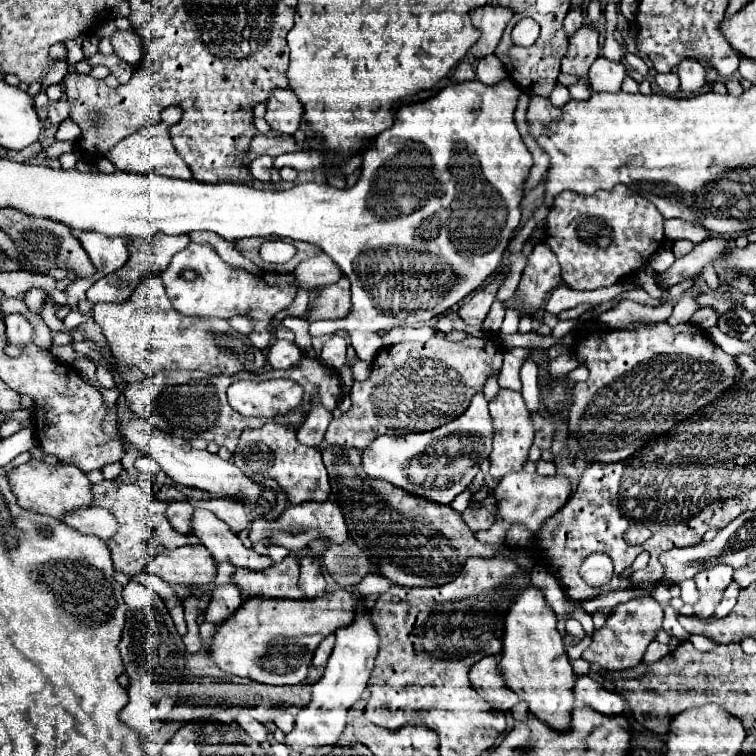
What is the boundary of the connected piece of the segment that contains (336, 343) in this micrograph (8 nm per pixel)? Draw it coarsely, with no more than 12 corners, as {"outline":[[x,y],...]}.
{"outline":[[331,336],[321,350],[321,362],[339,370],[345,364],[347,342]]}

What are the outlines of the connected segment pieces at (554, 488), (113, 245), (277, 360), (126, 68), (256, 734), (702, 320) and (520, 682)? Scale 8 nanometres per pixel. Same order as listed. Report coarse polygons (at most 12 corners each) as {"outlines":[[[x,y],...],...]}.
{"outlines":[[[511,472],[495,488],[497,522],[485,544],[511,524],[537,532],[571,496],[563,474]],[[81,232],[79,240],[103,274],[129,258],[123,238]],[[275,340],[267,350],[273,368],[299,366],[295,342]],[[95,54],[91,66],[103,64],[119,80],[129,82],[135,68],[115,54]],[[259,721],[239,727],[258,743],[267,740],[267,728]],[[711,306],[698,310],[690,322],[703,330],[717,325]],[[535,586],[505,614],[501,672],[529,714],[571,726],[575,674]]]}

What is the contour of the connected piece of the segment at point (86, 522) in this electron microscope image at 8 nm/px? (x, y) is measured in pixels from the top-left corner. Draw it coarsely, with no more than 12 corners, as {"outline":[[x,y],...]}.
{"outline":[[87,506],[63,522],[103,540],[117,532],[117,520],[105,508]]}

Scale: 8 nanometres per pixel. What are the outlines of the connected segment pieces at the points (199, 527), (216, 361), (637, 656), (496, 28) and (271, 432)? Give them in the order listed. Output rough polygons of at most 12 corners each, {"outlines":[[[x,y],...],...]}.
{"outlines":[[[195,508],[193,536],[217,562],[265,570],[261,556],[209,510]],[[159,276],[95,304],[111,354],[161,370],[257,372],[265,354],[217,318],[183,318]],[[637,598],[595,630],[583,660],[609,670],[641,662],[661,606]],[[481,6],[471,12],[479,42],[471,48],[477,60],[495,52],[511,10]],[[291,425],[243,430],[233,460],[289,504],[325,502],[321,450]]]}

